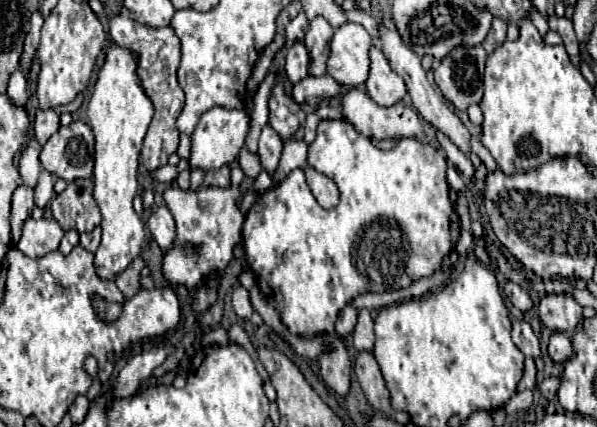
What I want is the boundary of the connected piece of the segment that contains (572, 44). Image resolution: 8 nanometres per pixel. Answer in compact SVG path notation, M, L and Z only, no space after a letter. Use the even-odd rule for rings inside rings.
M551 16L551 18L549 18L549 26L551 26L551 30L559 32L559 36L563 38L563 44L565 44L565 48L567 48L567 52L569 52L573 64L579 66L579 42L577 42L577 38L575 38L571 20Z

